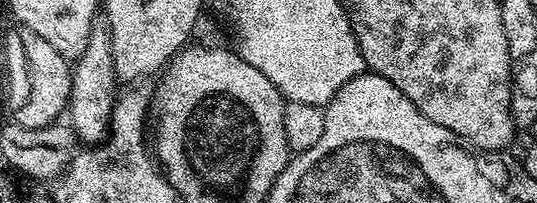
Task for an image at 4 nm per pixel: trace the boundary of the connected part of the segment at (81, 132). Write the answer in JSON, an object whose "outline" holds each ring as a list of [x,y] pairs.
{"outline":[[[96,20],[91,25],[89,44],[85,44],[85,52],[80,58],[74,59],[71,72],[71,95],[67,101],[66,113],[71,114],[69,125],[75,131],[76,139],[83,144],[99,144],[106,139],[111,125],[111,109],[115,106],[117,90],[111,85],[116,85],[115,65],[111,56],[111,29],[106,21]]]}

